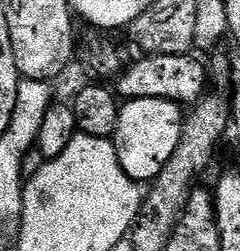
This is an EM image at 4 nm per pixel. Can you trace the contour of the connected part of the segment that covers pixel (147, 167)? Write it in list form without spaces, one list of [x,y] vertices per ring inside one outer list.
[[[136,99],[126,101],[119,108],[112,140],[120,167],[124,167],[133,181],[149,183],[160,175],[160,171],[164,171],[164,163],[172,159],[172,151],[176,151],[176,143],[180,143],[183,120],[183,106],[168,99]]]

